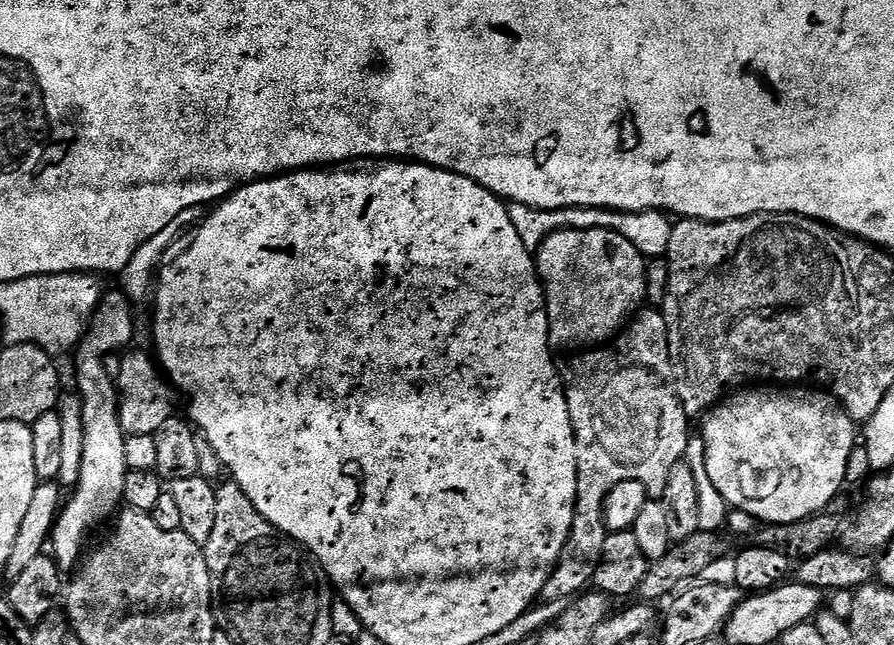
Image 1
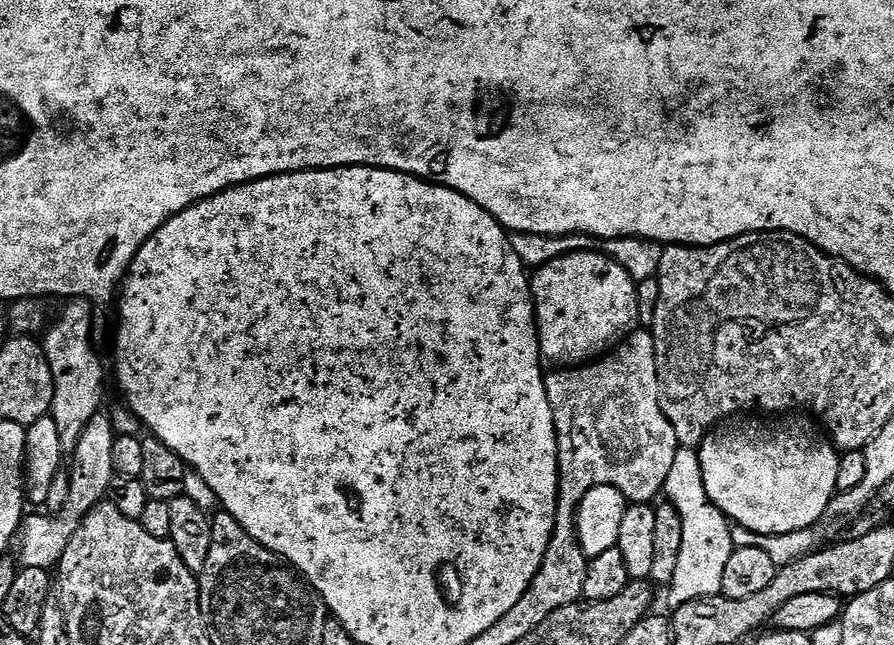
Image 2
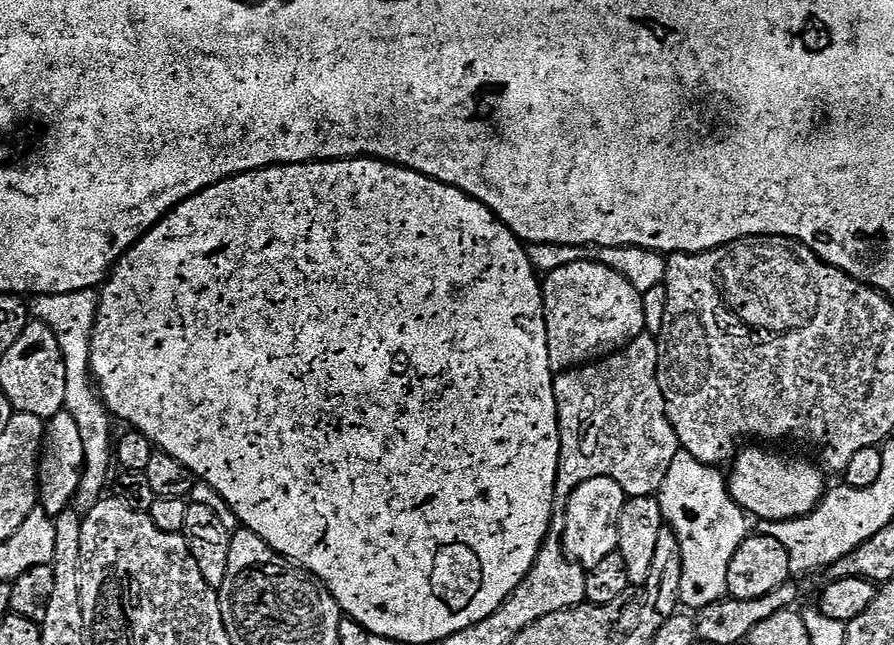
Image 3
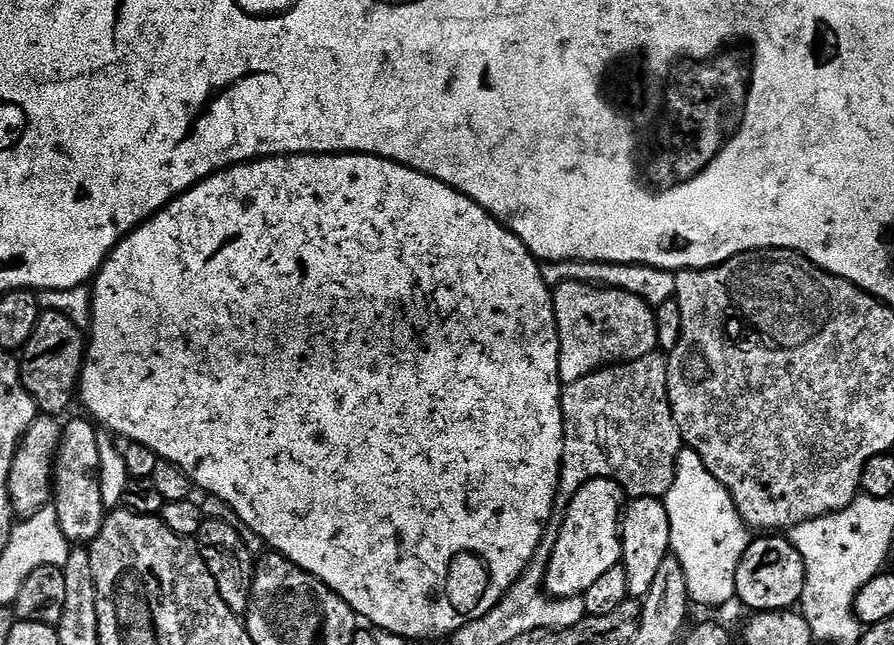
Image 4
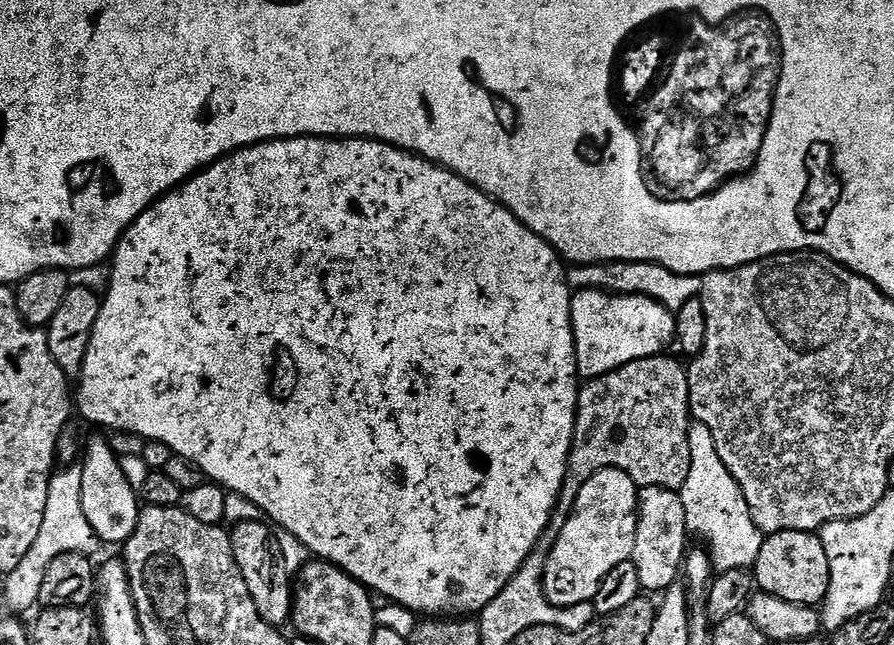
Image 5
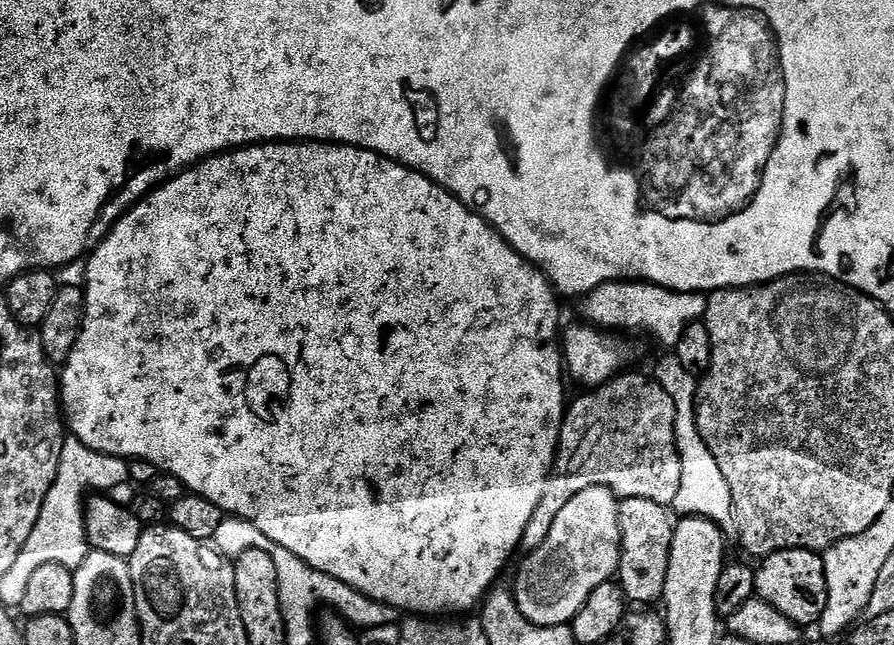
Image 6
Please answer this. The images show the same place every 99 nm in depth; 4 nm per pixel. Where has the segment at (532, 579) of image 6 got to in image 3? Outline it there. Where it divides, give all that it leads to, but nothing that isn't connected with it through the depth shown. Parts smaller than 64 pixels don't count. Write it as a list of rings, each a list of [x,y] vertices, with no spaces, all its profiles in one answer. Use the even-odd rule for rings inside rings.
[[[594,478],[594,482],[606,482],[610,488],[604,488],[606,492],[580,492],[577,488],[573,491],[566,510],[566,526],[563,536],[564,553],[569,560],[580,564],[589,570],[600,568],[611,552],[619,549],[619,524],[622,518],[626,497],[622,486],[614,482],[614,478]]]

